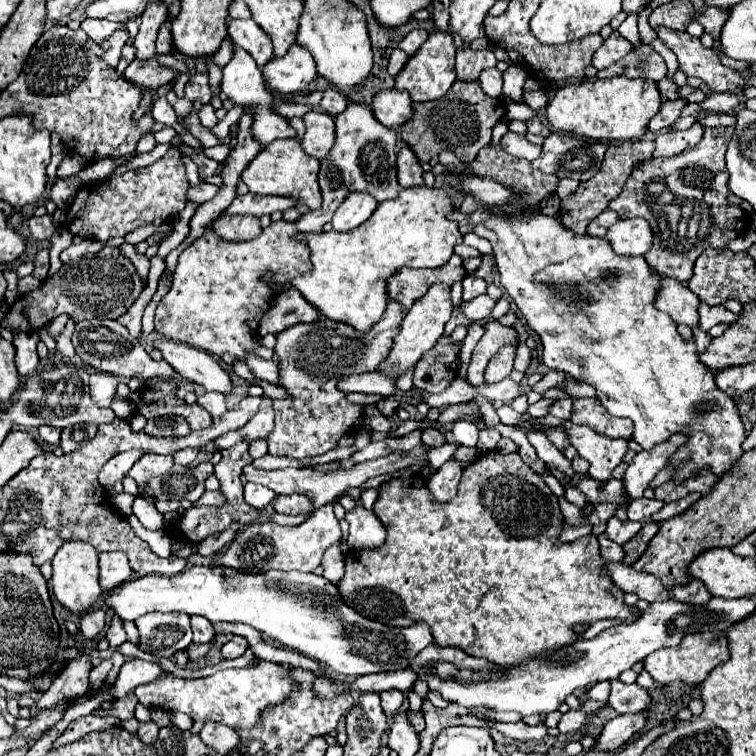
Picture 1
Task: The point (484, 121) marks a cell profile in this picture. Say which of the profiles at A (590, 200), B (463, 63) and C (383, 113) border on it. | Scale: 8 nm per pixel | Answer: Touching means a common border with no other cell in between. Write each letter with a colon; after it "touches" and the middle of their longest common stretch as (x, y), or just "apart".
A: apart
B: touches (467, 81)
C: touches (412, 117)

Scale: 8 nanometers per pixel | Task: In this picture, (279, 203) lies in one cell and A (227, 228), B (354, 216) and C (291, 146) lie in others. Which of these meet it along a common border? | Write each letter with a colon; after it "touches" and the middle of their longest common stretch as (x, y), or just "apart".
A: touches (242, 215)
B: apart
C: touches (274, 195)

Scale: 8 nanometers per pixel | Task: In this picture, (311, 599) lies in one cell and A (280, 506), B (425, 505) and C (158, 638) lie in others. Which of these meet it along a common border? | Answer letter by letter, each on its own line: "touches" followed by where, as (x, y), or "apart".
A: apart
B: touches (381, 622)
C: touches (163, 612)

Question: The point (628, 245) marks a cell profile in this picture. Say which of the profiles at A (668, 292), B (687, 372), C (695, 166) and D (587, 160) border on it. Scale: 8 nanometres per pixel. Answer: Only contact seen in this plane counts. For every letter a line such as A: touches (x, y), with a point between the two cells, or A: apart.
A: apart
B: touches (618, 253)
C: touches (649, 225)
D: apart

